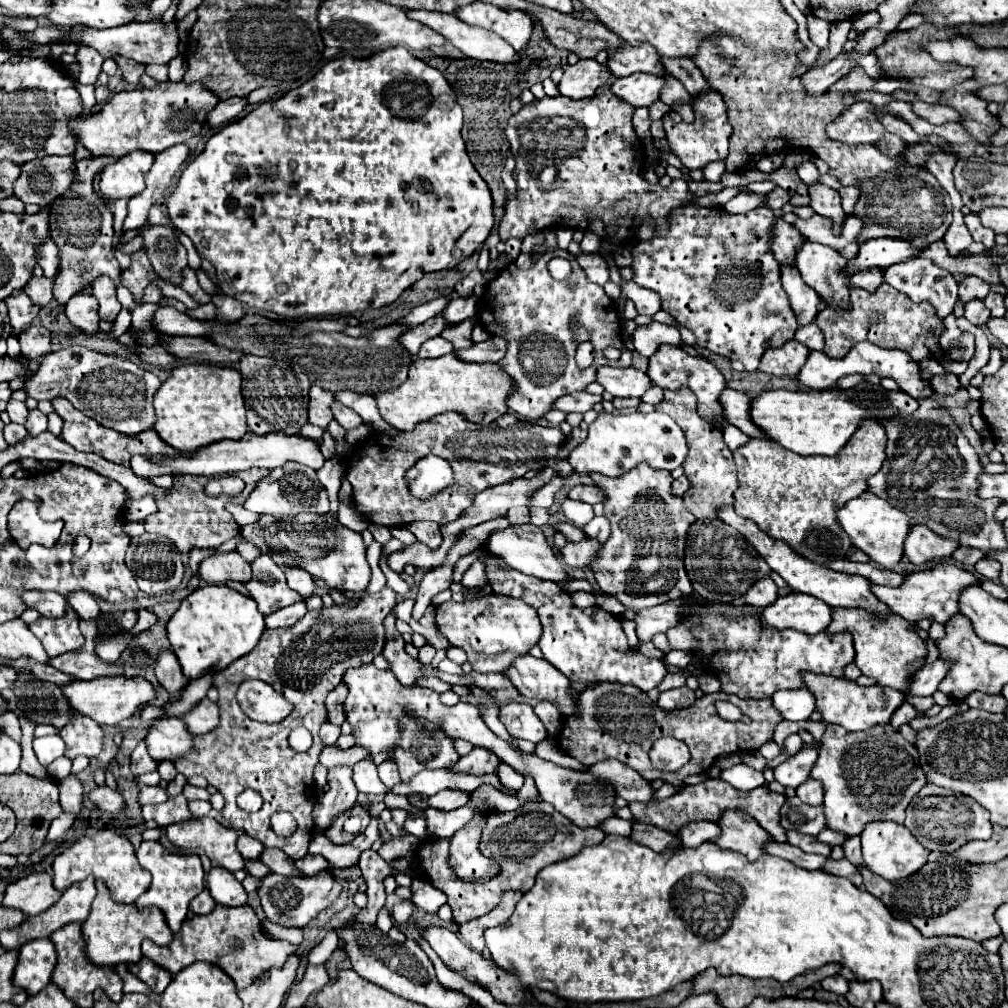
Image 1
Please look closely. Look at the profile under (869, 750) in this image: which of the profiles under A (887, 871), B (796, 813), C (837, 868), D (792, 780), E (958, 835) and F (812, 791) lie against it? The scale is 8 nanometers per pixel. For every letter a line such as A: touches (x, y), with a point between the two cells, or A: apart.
A: touches (880, 820)
B: touches (824, 815)
C: apart
D: touches (814, 762)
E: touches (910, 801)
F: touches (821, 786)

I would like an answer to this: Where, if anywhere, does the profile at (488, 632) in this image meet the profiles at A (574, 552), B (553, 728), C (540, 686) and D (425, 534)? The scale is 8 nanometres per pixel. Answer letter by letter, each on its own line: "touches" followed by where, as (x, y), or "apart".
A: apart
B: apart
C: touches (513, 661)
D: apart

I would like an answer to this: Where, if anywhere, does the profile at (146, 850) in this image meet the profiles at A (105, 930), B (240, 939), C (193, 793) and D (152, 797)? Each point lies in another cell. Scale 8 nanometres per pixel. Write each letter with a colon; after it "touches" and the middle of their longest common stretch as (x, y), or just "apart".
A: touches (159, 910)
B: touches (180, 926)
C: apart
D: apart

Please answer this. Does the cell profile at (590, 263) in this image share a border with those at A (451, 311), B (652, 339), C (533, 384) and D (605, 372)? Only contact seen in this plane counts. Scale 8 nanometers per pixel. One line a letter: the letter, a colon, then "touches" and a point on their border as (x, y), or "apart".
A: apart
B: apart
C: touches (586, 274)
D: apart

